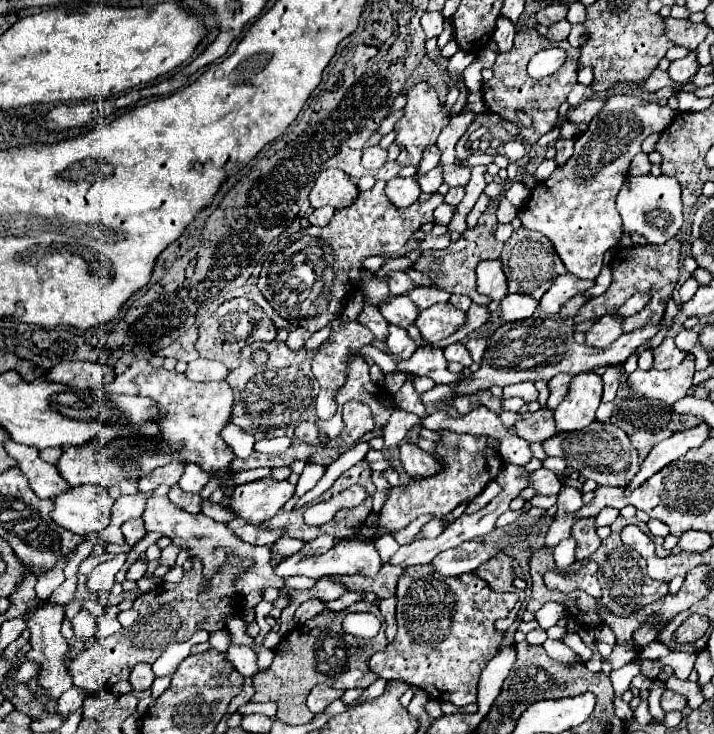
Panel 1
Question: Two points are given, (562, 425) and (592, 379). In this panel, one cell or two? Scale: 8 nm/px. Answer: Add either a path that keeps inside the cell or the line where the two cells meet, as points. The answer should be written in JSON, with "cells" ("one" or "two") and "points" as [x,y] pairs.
{"cells":"one","points":[[571,422]]}

